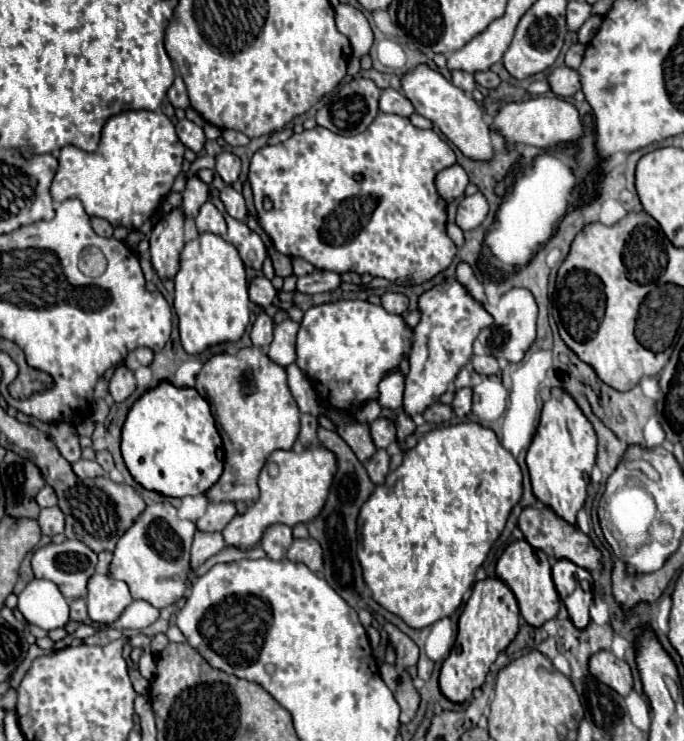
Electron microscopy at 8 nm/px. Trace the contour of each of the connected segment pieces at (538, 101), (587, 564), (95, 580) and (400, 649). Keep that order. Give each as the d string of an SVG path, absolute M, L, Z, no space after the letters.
M533 97L529 101L509 101L491 119L489 131L499 133L507 145L535 145L539 149L549 149L553 145L573 143L583 133L581 115L575 105L563 101L561 97Z
M525 507L519 515L519 527L529 541L531 547L541 549L553 559L569 559L575 565L587 569L587 571L601 571L601 551L593 545L593 541L575 525L569 525L565 519L557 517L557 513L549 507Z
M95 573L89 579L87 611L93 623L113 623L123 609L133 601L129 587L123 581L113 581L105 573Z
M385 623L383 629L387 631L389 645L393 647L393 651L397 655L397 661L395 661L397 669L407 669L407 667L415 665L417 659L419 659L419 647L405 633L401 633L395 625Z

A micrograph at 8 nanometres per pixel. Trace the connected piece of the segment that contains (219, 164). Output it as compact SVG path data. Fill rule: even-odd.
M223 151L219 155L215 155L215 171L221 175L221 179L231 185L237 181L239 173L241 173L241 161L237 155Z

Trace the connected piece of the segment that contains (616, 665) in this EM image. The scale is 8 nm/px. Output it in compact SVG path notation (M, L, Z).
M599 651L589 659L589 671L605 685L615 689L619 695L627 697L633 689L631 669L623 659L617 659L609 651Z

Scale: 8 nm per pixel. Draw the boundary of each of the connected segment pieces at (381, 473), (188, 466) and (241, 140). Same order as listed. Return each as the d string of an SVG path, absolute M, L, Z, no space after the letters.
M377 449L373 453L373 457L365 463L365 469L367 469L373 483L383 483L385 475L389 473L389 455L387 455L387 451Z
M169 381L147 389L131 405L121 431L121 453L133 479L167 497L201 495L211 489L223 471L221 447L209 403L195 389L181 389Z
M225 129L223 131L223 139L235 147L235 145L247 145L249 143L249 137L245 137L241 131L233 131L233 129Z

